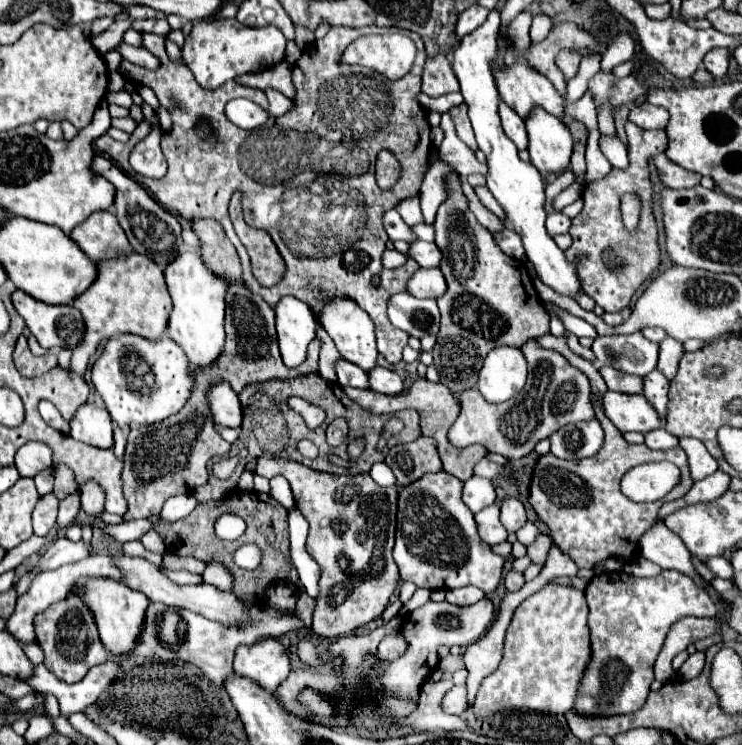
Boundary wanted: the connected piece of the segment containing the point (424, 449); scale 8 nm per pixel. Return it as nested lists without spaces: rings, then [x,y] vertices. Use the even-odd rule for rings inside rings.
[[[419,437],[411,443],[399,443],[389,449],[385,463],[393,469],[393,473],[399,473],[401,485],[409,485],[411,481],[419,479],[421,475],[429,471],[441,471],[441,459],[435,449],[435,441],[427,437]]]

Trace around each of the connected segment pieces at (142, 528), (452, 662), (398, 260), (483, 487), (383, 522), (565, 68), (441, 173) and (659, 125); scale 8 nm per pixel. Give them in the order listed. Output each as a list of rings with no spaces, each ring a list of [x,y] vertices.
[[[148,519],[135,520],[121,524],[105,524],[99,531],[114,541],[121,543],[139,540],[147,531],[153,529]]]
[[[447,655],[439,661],[439,671],[441,673],[455,673],[459,669],[465,669],[463,655]]]
[[[386,249],[383,253],[383,265],[385,265],[387,269],[401,267],[405,261],[407,261],[407,256],[399,253],[397,249]]]
[[[471,477],[463,483],[463,503],[473,511],[479,513],[487,505],[495,501],[495,489],[489,479],[483,477]]]
[[[259,458],[256,474],[271,479],[271,473],[285,477],[291,485],[295,507],[309,523],[307,553],[321,567],[311,627],[315,635],[335,639],[381,617],[399,581],[399,569],[391,555],[397,513],[395,489],[379,487],[369,473],[331,475],[297,461]]]
[[[561,51],[561,53],[559,53],[557,65],[559,65],[559,69],[565,73],[565,79],[571,79],[571,77],[577,73],[579,61],[581,61],[581,57],[579,57],[577,53],[571,53],[571,51]]]
[[[439,151],[433,153],[435,161],[431,163],[431,169],[425,175],[425,181],[421,185],[421,209],[425,215],[425,223],[433,223],[437,207],[447,199],[447,175],[457,173],[449,163],[443,163],[439,159]]]
[[[648,101],[635,105],[629,111],[629,121],[643,129],[665,129],[669,117],[669,112],[665,108],[654,106]]]

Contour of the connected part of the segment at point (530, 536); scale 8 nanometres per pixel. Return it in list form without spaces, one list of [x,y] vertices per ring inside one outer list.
[[[527,521],[527,523],[523,525],[523,529],[517,533],[517,539],[519,539],[525,547],[529,547],[529,545],[537,539],[537,535],[539,535],[539,529],[537,529],[531,521]]]

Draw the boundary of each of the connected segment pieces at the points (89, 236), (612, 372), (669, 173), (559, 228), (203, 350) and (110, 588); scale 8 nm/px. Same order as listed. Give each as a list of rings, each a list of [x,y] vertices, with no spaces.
[[[95,211],[77,225],[71,239],[93,261],[107,259],[111,255],[123,255],[131,251],[127,235],[121,231],[113,211]]]
[[[601,367],[599,369],[601,377],[607,383],[607,389],[619,391],[619,393],[643,393],[643,379],[637,375],[627,375],[621,373],[613,367]]]
[[[655,155],[655,167],[661,175],[661,181],[671,187],[671,189],[687,189],[687,187],[697,187],[699,181],[701,181],[701,175],[699,173],[693,173],[693,171],[687,171],[679,165],[675,165],[673,161],[667,159],[667,155]]]
[[[553,213],[553,215],[547,217],[545,227],[547,227],[547,233],[553,237],[553,235],[559,235],[559,233],[567,233],[569,223],[571,221],[563,213]]]
[[[197,251],[179,253],[165,269],[165,283],[173,301],[173,309],[167,321],[167,335],[181,345],[193,365],[213,363],[225,341],[223,317],[225,317],[225,291],[227,283],[215,277],[201,261]]]
[[[91,577],[91,579],[85,579],[83,583],[73,583],[69,593],[79,595],[79,599],[83,599],[85,607],[93,613],[99,637],[107,651],[111,651],[111,653],[123,651],[125,653],[133,647],[133,643],[141,631],[141,625],[143,625],[145,609],[149,605],[149,599],[143,593],[133,591],[125,583],[107,579],[107,577]]]

